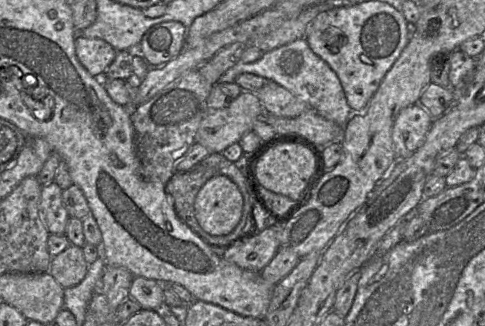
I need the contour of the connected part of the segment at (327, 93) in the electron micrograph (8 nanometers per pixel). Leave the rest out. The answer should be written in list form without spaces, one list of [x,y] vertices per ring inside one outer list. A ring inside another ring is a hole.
[[[305,38],[265,52],[256,62],[238,62],[220,77],[219,82],[233,83],[243,73],[274,81],[305,102],[317,114],[340,127],[344,127],[352,115],[357,115],[356,111],[349,107],[336,73],[310,49]]]

